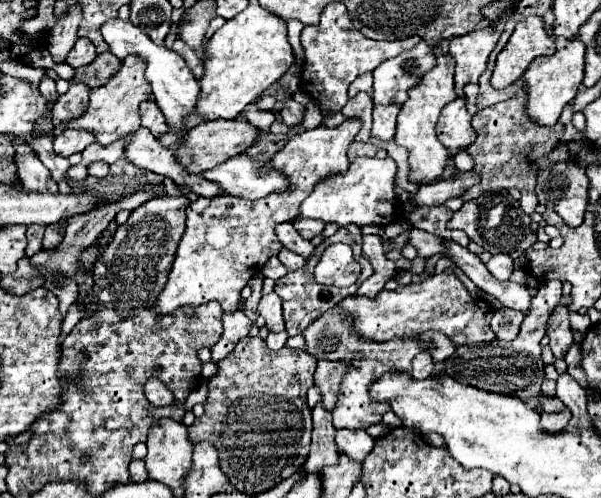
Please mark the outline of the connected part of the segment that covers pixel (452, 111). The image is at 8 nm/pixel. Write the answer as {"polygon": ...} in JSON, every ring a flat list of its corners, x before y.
{"polygon":[[456,97,442,109,436,133,440,143,450,151,450,155,456,155,458,147,468,147,472,139,476,139,470,121,472,115,466,109,466,97]]}

